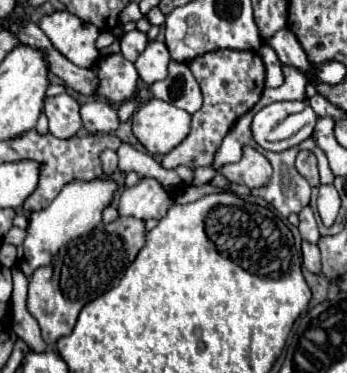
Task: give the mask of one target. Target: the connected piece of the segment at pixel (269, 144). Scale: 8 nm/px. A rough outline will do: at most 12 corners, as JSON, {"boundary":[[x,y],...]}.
{"boundary":[[283,101],[253,117],[253,137],[267,151],[285,151],[313,133],[313,121],[281,141],[277,127],[303,115],[307,101]]}

